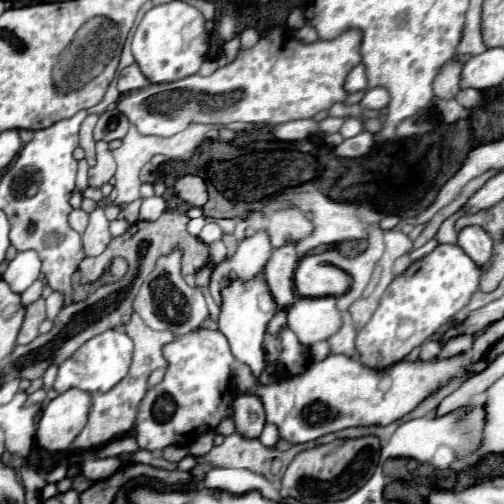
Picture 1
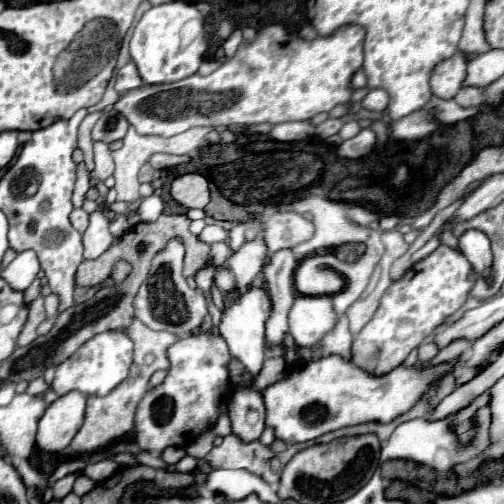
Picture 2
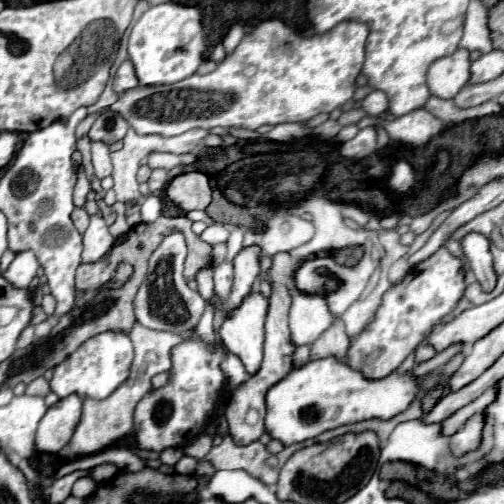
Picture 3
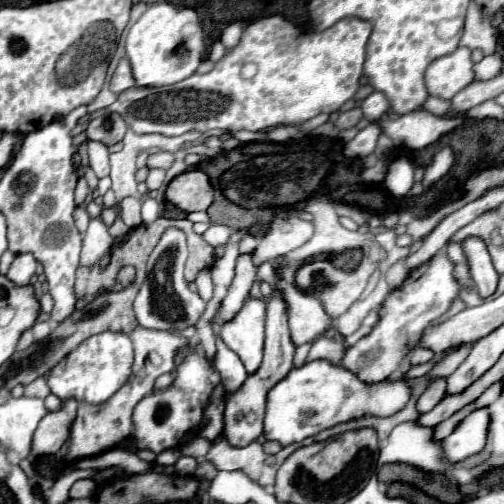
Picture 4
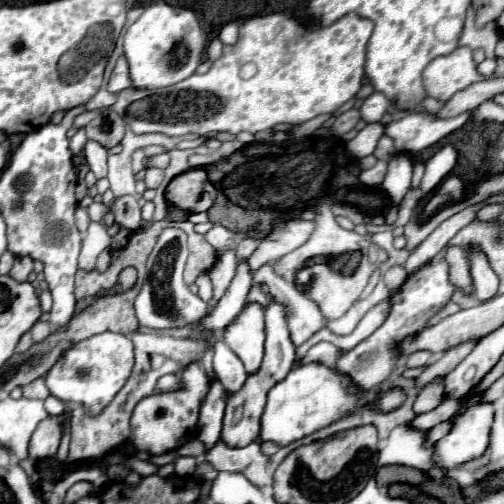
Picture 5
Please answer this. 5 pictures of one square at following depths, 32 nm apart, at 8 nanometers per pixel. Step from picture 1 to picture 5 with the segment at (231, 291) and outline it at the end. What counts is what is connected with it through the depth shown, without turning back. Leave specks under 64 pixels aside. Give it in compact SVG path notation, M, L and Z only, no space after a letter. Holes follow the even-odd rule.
M248 304L222 338L242 360L246 372L256 374L264 356L264 310L258 304Z

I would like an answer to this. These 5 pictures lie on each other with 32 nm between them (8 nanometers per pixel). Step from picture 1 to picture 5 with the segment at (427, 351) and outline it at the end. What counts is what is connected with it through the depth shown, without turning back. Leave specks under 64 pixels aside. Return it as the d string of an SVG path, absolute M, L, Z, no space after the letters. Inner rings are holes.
M414 352L414 354L410 354L408 358L406 358L406 366L408 368L420 368L420 366L426 366L428 364L428 360L430 360L430 356L432 356L432 352Z

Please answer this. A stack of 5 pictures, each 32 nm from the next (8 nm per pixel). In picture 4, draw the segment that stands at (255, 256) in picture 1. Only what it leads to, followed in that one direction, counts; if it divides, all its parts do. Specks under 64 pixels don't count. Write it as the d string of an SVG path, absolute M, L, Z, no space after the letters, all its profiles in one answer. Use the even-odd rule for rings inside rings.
M250 254L238 256L236 262L236 276L232 280L232 286L226 294L226 298L220 302L220 308L216 310L212 324L226 324L228 320L232 320L232 316L236 316L236 312L240 312L240 308L244 306L244 302L248 300L248 292L254 284L254 276L256 276L256 268L252 266Z

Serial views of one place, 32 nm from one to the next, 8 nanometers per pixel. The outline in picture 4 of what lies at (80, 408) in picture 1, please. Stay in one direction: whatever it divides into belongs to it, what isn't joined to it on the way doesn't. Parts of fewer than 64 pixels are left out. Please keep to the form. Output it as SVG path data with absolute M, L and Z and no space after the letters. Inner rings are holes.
M68 400L64 402L64 408L60 412L48 412L32 438L32 456L50 456L56 454L62 446L62 442L68 438L72 420L76 416L76 402Z

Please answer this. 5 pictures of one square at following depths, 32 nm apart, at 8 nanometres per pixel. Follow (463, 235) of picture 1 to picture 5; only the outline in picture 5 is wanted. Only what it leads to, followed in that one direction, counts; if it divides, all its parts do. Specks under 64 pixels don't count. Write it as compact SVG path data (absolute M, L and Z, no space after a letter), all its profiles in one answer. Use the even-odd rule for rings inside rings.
M472 252L470 266L472 266L470 272L472 272L478 302L486 302L486 300L494 298L498 292L498 276L492 272L486 256L480 252Z

